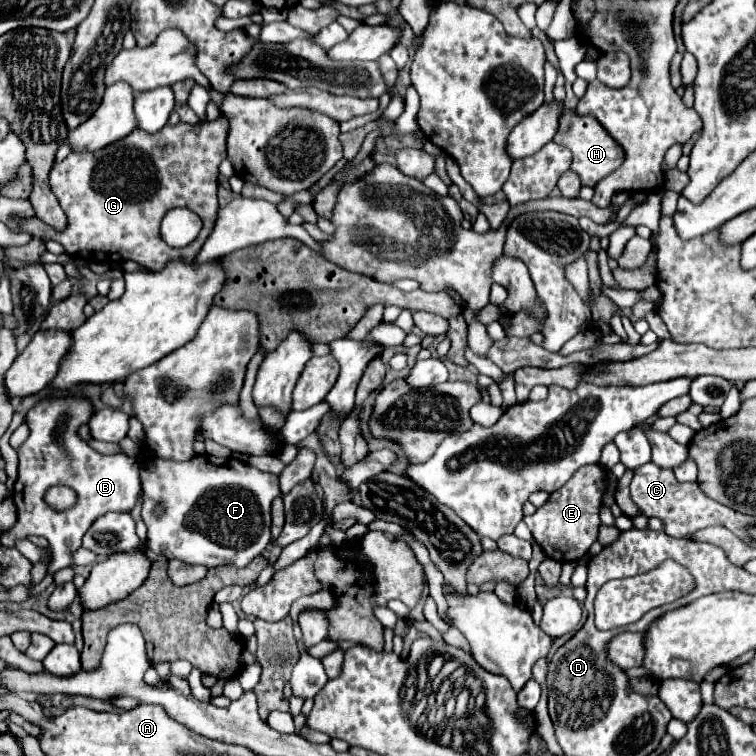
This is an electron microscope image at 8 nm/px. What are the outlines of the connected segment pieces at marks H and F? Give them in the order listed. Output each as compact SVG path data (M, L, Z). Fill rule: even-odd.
M564 112L560 120L560 128L554 136L554 142L566 146L574 154L572 170L580 176L582 184L586 186L596 186L604 176L614 172L618 164L622 164L624 152L618 148L618 144L610 138L610 134L598 124L598 120L590 116L578 116L576 112Z
M194 456L186 462L170 462L170 460L148 460L142 470L142 488L144 488L144 506L142 520L148 526L148 548L156 554L166 556L168 560L176 558L186 564L202 564L208 568L232 564L246 566L252 558L260 556L260 552L270 542L270 504L276 496L280 496L278 476L260 472L238 458L216 458L216 456ZM162 502L166 512L162 516L154 516L152 508Z

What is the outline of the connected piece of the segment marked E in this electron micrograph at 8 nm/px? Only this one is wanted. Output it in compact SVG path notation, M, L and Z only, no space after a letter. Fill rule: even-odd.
M590 464L580 468L572 478L570 484L564 484L558 492L552 492L548 502L536 510L536 514L526 516L524 522L528 524L534 540L542 546L548 558L558 562L578 562L590 550L590 546L598 538L600 528L600 508L602 496L608 488L608 472L600 464Z

